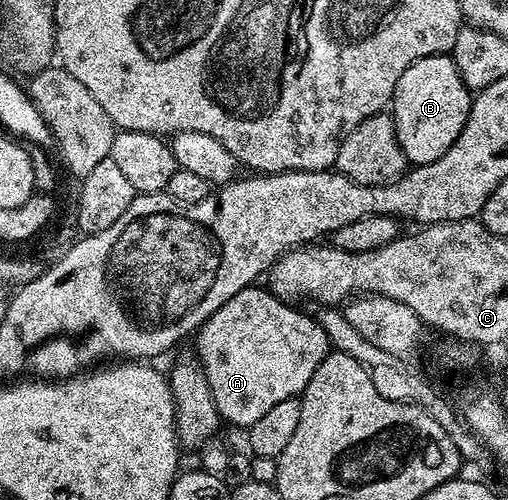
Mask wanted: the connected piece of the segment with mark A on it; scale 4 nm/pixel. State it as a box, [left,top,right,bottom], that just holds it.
[195,287,330,427]

